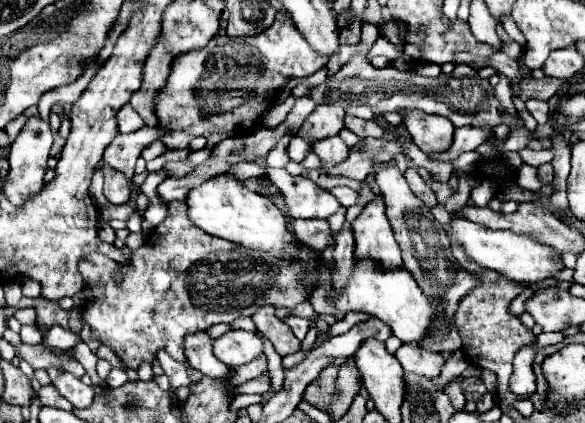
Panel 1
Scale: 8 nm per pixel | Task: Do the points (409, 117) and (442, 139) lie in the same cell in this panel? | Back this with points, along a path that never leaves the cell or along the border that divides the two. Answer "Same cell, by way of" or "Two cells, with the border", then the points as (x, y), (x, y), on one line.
Same cell, by way of (421, 139)

